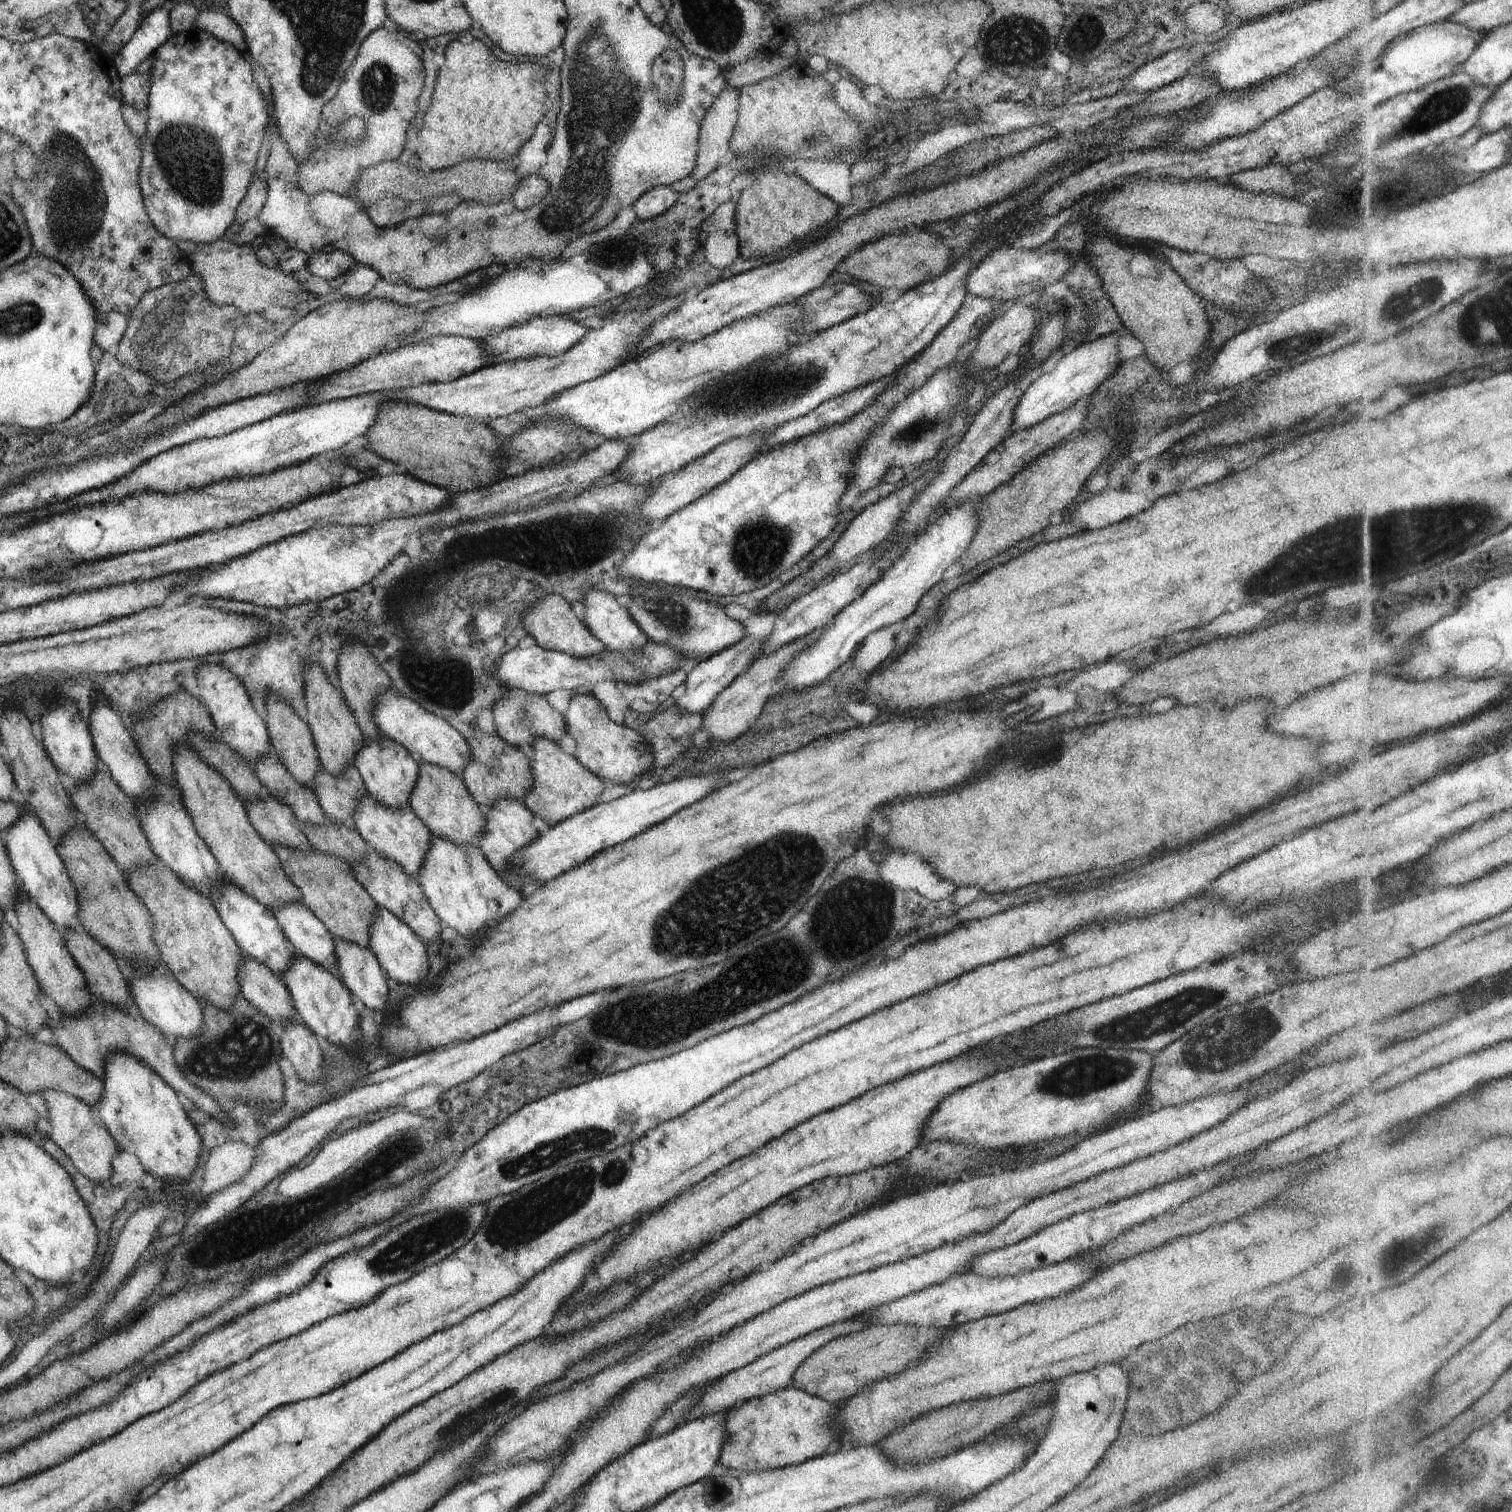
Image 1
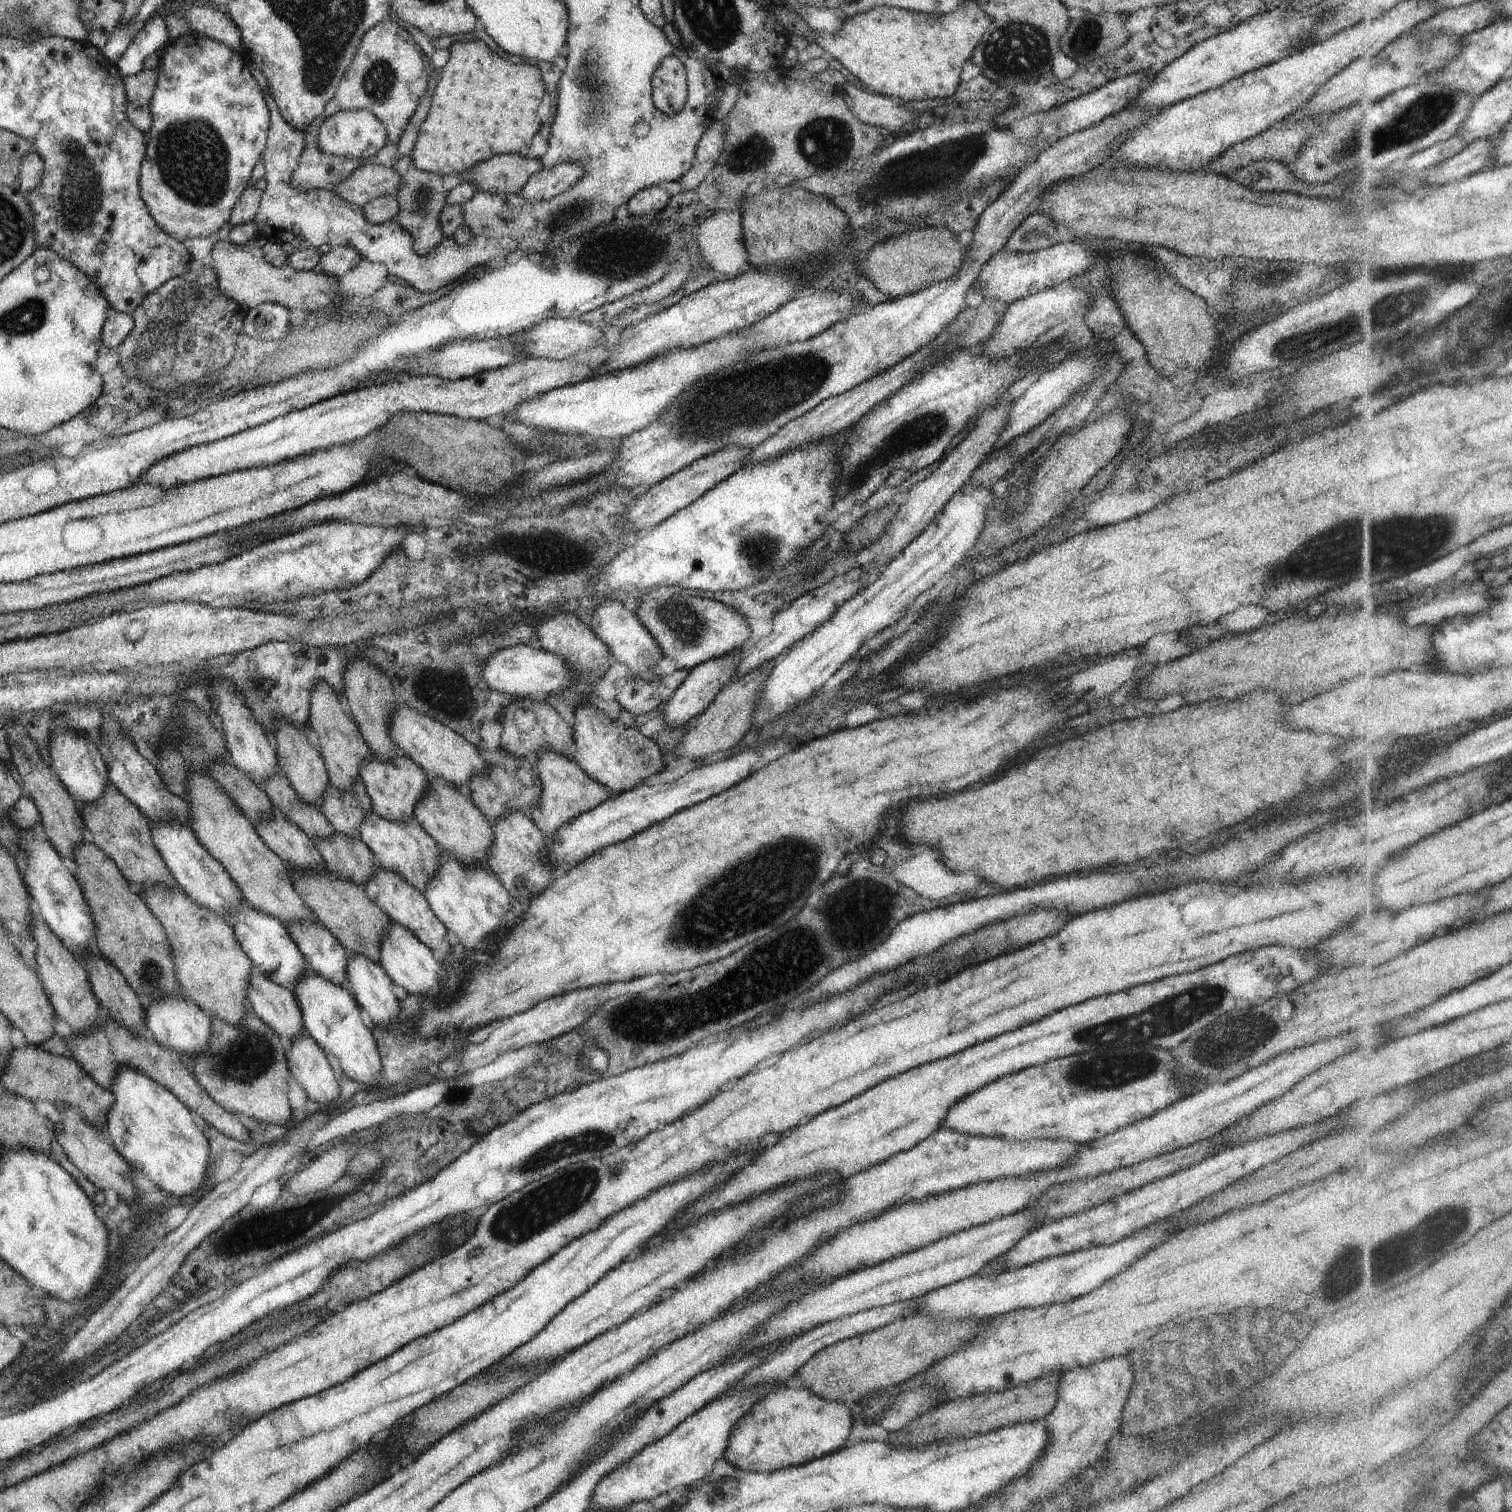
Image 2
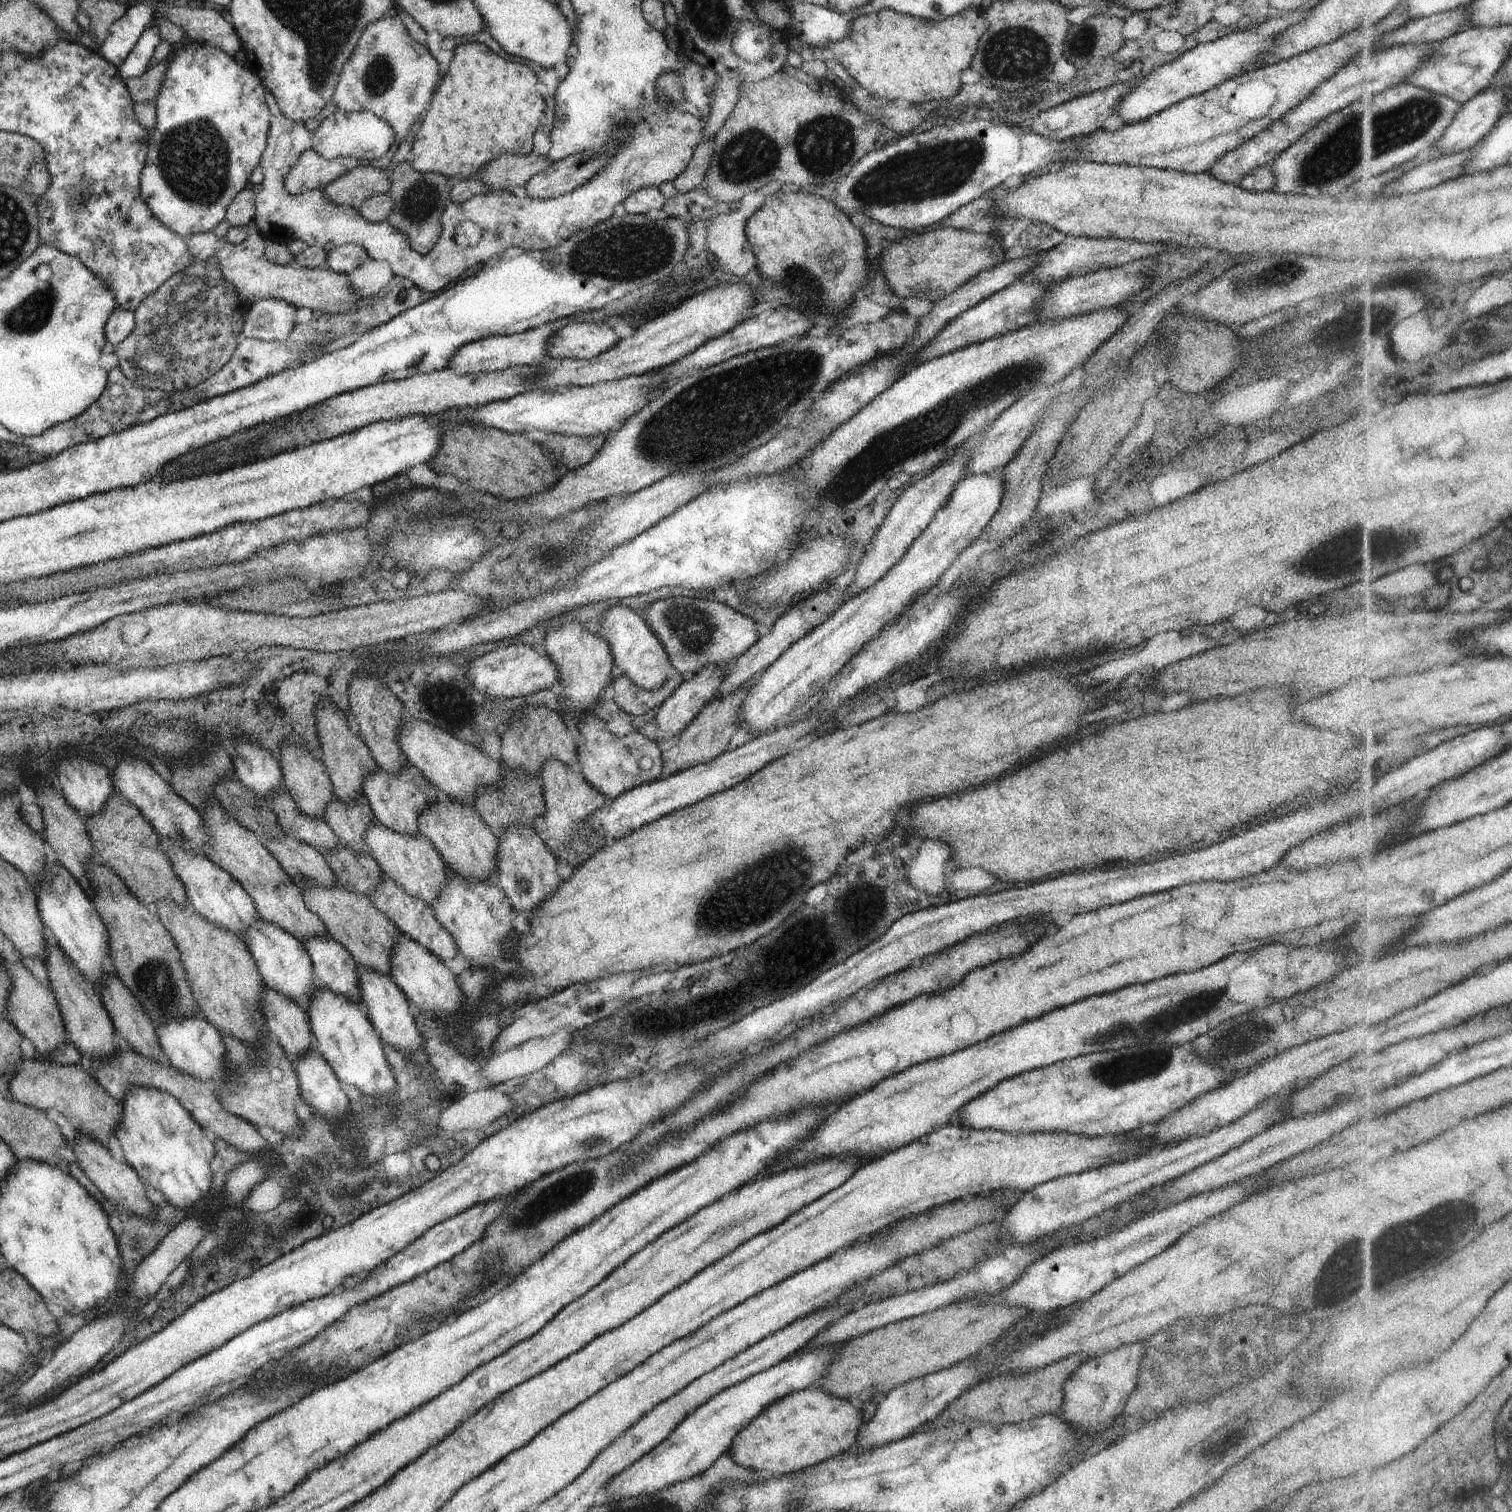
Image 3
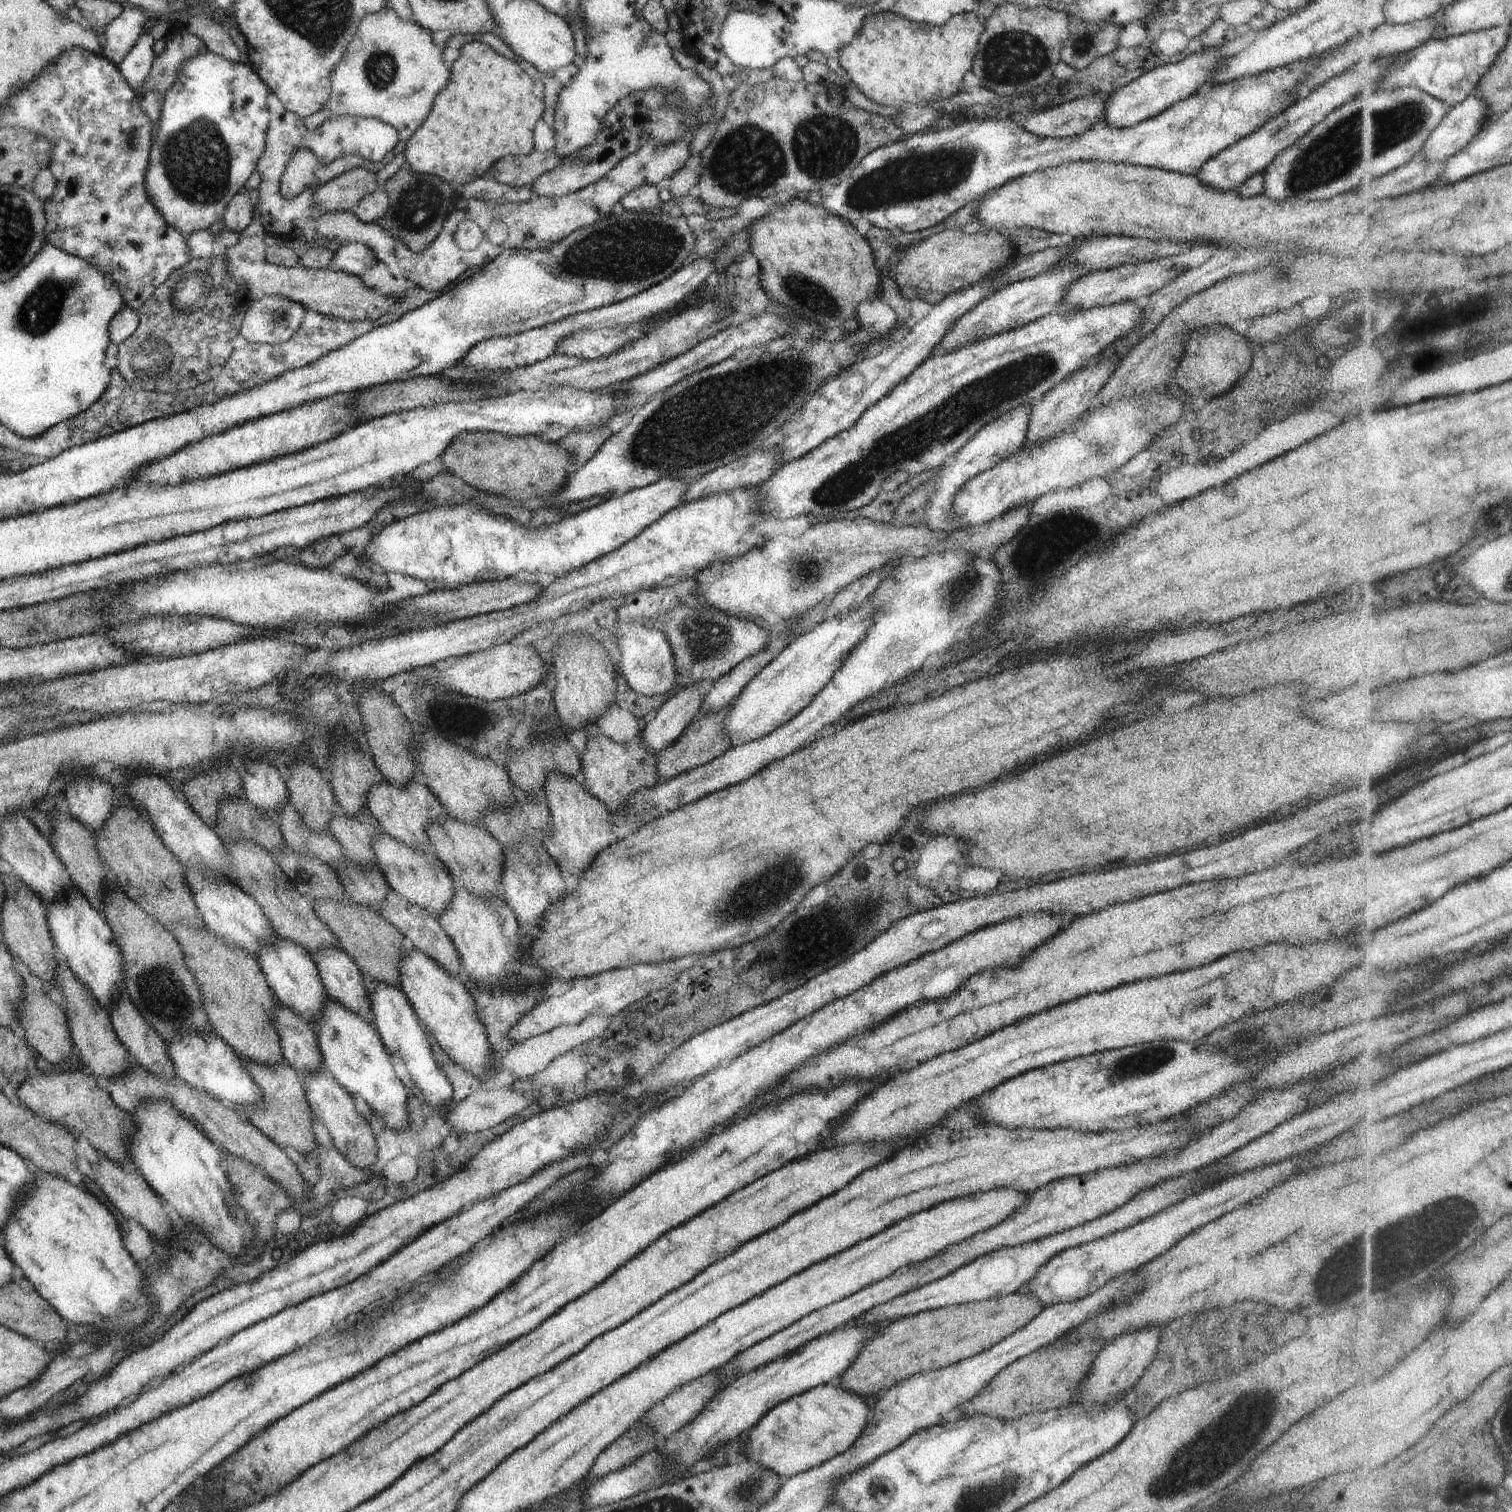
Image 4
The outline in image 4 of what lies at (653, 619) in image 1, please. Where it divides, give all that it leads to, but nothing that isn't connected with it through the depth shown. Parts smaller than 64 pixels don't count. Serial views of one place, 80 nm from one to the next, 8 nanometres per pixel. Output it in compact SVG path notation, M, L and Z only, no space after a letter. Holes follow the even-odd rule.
M673 600L664 616L659 613L659 622L662 633L668 636L668 642L675 656L675 668L682 681L700 682L710 685L724 676L732 667L739 665L745 658L751 657L754 653L759 653L772 638L760 625L746 617L737 617L715 609L712 606L704 605L693 607L680 600Z

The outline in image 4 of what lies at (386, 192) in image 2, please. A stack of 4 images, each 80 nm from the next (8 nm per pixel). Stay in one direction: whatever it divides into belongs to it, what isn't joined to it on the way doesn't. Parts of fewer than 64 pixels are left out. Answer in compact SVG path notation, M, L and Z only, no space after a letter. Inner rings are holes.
M352 169L318 186L312 194L317 211L324 214L351 211L366 195L384 192L375 176L376 173L366 169Z

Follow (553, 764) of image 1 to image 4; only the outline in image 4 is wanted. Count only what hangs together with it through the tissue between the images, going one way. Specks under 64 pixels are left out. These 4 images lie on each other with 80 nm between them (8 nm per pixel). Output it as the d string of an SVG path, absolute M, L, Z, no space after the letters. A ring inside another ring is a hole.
M558 771L547 776L544 794L552 822L547 835L538 835L539 841L555 860L559 870L564 870L572 876L583 876L583 872L591 865L596 855L618 841L616 827L609 818L609 808L576 779Z

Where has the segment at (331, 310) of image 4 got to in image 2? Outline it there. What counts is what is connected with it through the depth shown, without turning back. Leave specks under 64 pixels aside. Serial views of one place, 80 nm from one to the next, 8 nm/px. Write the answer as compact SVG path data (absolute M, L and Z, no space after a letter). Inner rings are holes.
M257 236L243 245L217 240L208 256L207 264L217 272L220 292L226 298L232 299L246 312L262 303L282 305L288 310L331 309L342 301L338 294L333 292L336 279L321 273L318 270L297 271L290 265L275 267L266 262L262 254L262 239Z

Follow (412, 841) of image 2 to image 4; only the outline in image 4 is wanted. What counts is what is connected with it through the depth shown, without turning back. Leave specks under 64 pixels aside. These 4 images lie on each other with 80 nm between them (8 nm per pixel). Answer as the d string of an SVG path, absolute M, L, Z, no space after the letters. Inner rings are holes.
M384 832L376 835L371 844L376 855L376 865L390 888L406 898L411 905L419 906L438 920L439 914L451 905L455 893L452 876L443 862L426 851L411 849L411 846Z

